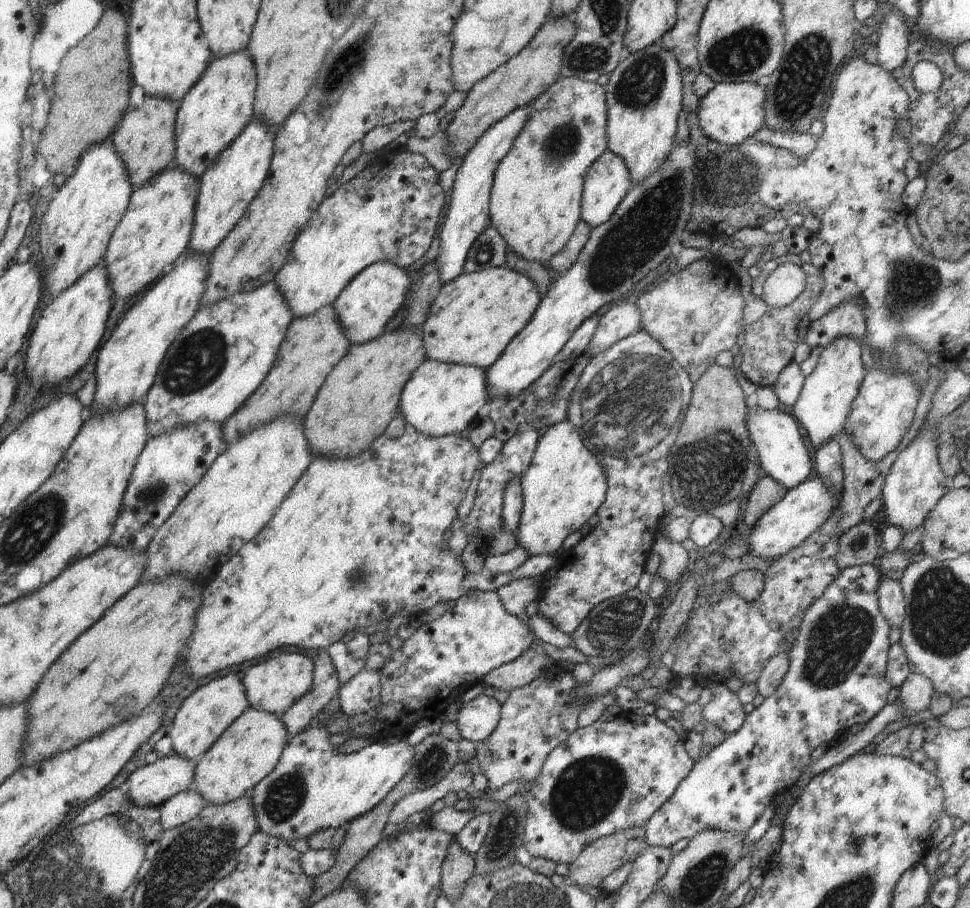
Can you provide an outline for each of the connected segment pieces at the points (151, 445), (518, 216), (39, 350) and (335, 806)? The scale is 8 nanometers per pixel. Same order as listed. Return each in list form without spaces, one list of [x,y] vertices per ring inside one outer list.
[[[210,421],[180,425],[148,440],[134,465],[113,533],[108,539],[109,544],[132,549],[136,553],[145,550],[160,525],[168,520],[181,500],[202,480],[224,446],[221,425]]]
[[[560,77],[531,104],[531,114],[510,152],[499,162],[490,193],[490,222],[520,258],[545,265],[567,244],[581,219],[584,175],[607,151],[607,104],[602,85]]]
[[[102,260],[42,311],[30,336],[24,362],[28,382],[34,384],[38,380],[42,386],[52,388],[82,370],[94,350],[102,344],[106,321],[112,308],[111,288]]]
[[[319,724],[289,738],[280,755],[278,764],[252,790],[250,798],[257,820],[258,831],[290,842],[296,838],[308,838],[315,832],[330,827],[345,827],[355,818],[376,808],[386,795],[404,778],[410,770],[414,758],[413,746],[405,744],[402,739],[395,744],[372,743],[352,753],[339,752],[328,744],[328,734],[320,732]]]

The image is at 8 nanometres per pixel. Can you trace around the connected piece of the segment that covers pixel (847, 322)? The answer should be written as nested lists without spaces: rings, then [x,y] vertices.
[[[857,299],[842,303],[839,307],[832,309],[827,315],[812,321],[805,338],[808,348],[810,348],[810,356],[799,364],[802,374],[807,377],[816,368],[820,354],[834,339],[849,337],[861,342],[866,332],[865,316]]]

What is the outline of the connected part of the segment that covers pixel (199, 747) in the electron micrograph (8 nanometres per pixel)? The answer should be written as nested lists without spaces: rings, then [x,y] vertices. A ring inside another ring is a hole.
[[[229,673],[227,676],[214,678],[208,684],[197,688],[178,708],[172,729],[167,732],[173,751],[178,756],[196,761],[248,707],[241,676]]]

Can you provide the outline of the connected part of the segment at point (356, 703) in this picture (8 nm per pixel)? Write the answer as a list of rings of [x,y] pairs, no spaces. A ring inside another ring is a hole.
[[[362,669],[339,688],[337,696],[342,713],[348,716],[366,714],[380,702],[381,684],[378,672]]]

